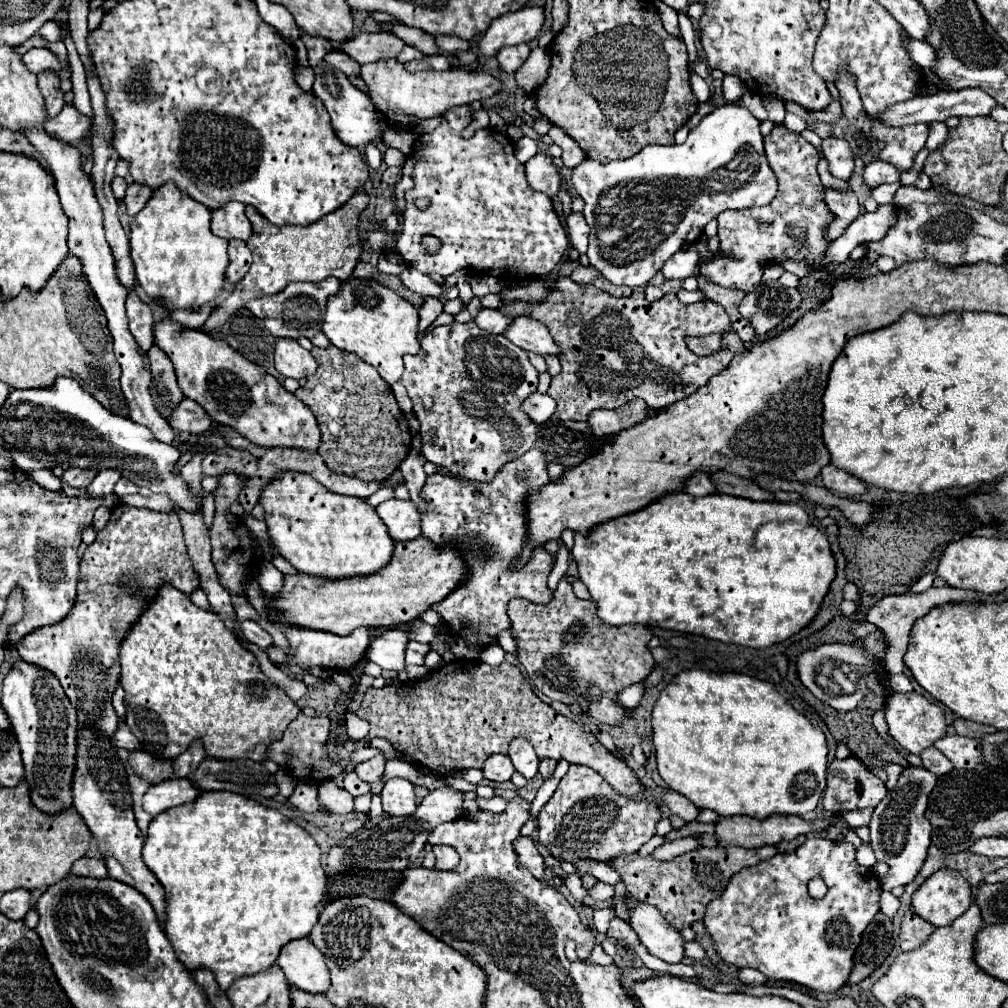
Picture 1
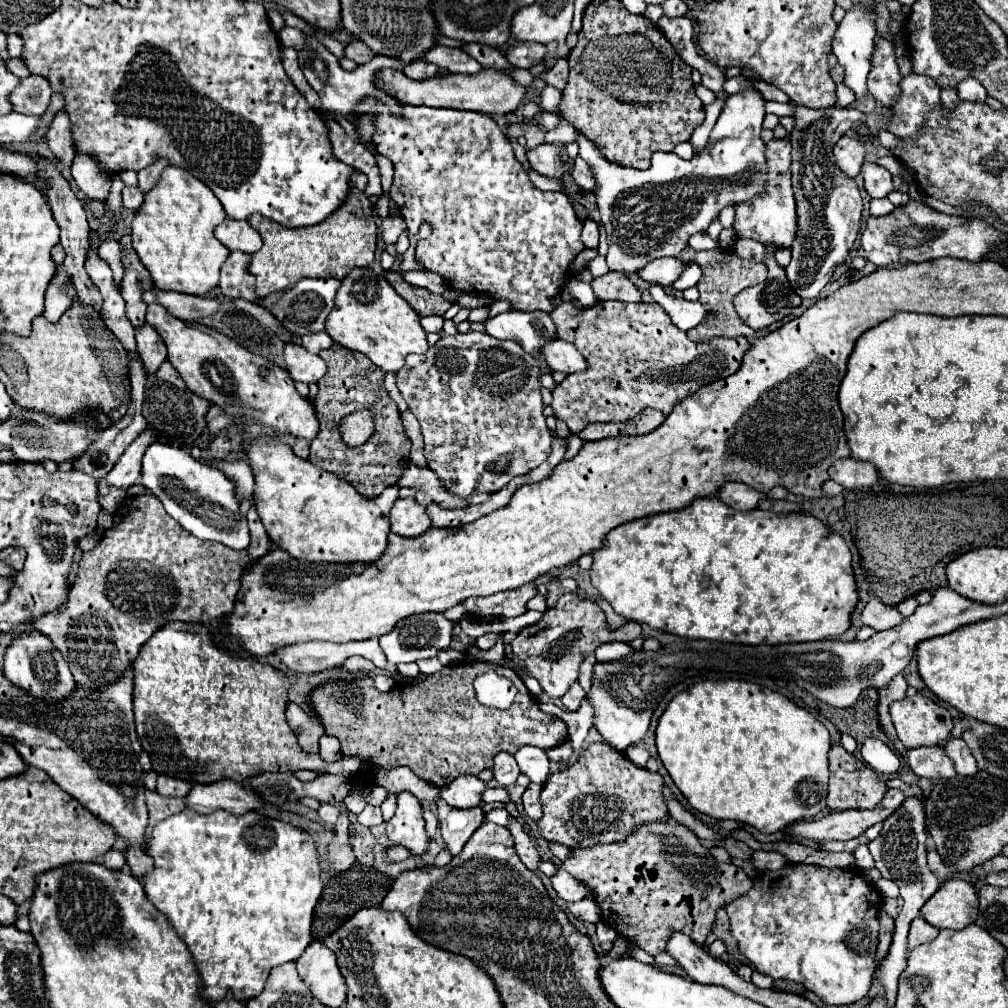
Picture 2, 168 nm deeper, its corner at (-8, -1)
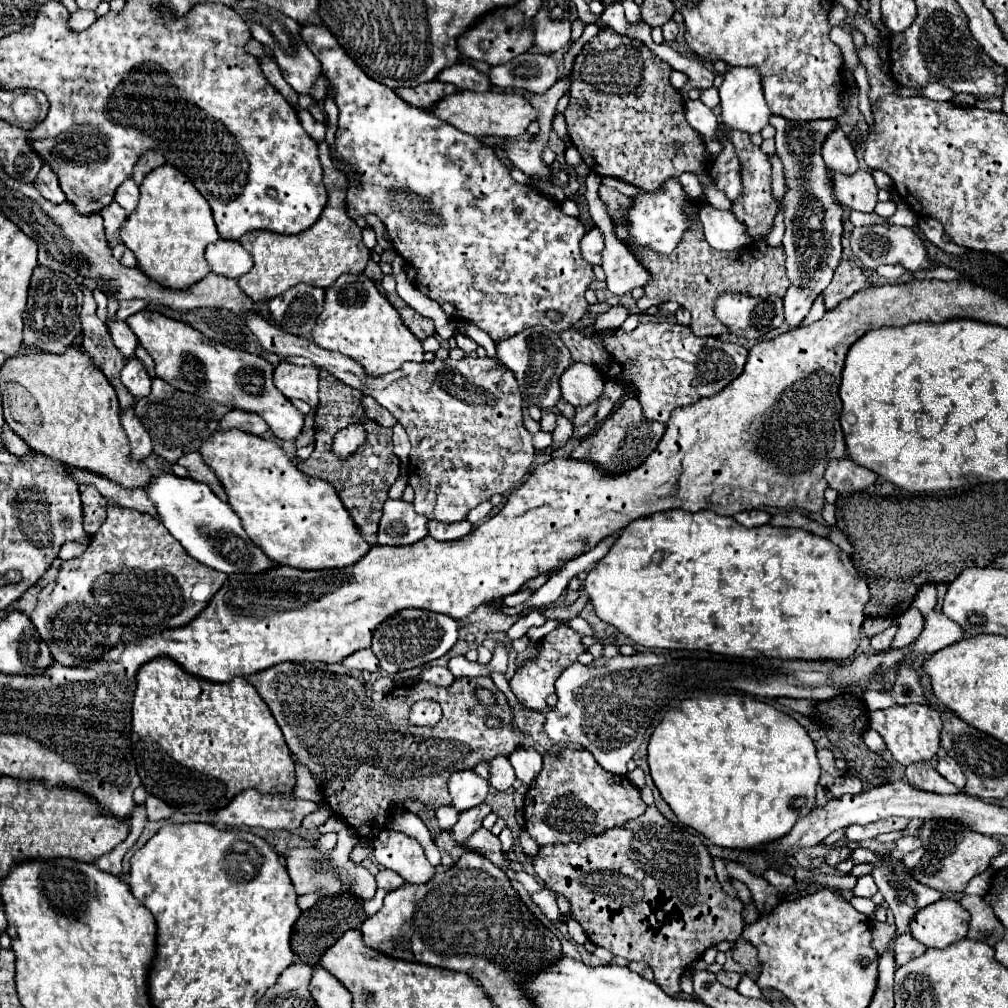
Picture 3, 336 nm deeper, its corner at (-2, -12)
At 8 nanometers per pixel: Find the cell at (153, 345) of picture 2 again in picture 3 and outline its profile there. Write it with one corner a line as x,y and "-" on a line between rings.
132,358
126,362
126,366
120,372
120,380
128,388
128,392
132,392
132,396
136,400
150,394
150,382
152,380
150,380
146,368
142,366
142,362
138,358

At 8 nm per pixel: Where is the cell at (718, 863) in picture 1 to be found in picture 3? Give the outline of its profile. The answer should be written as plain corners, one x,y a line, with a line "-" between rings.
648,806
638,820
628,820
624,826
602,832
602,836
590,836
590,840
574,844
538,848
538,854
528,856
528,860
546,888
570,902
570,912
566,916
560,914
560,922
572,918
596,946
604,946
614,956
626,960
646,962
654,972
654,982
668,996
678,996
682,992
680,978
692,968
692,962
700,960
708,948
722,940
736,942
744,928
740,916
744,904
724,894
712,868
712,856
700,834
672,824
656,806

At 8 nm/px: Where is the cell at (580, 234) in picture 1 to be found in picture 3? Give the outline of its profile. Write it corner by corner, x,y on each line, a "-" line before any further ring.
592,228
590,232
586,232
580,246
582,246
582,256
584,256
586,262
590,262
592,266
602,262
604,240
602,240
602,232
598,232
598,228

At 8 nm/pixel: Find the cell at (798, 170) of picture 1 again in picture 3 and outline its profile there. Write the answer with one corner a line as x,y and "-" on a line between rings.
718,124
716,132
714,132
714,140
718,140
722,136
722,132
728,136
728,140
732,140
734,150
738,152
738,158
740,158
740,164
742,164
742,192
738,194
738,200
732,202
732,212
748,228
748,232
754,238
766,236
772,230
774,216
778,212
778,204
774,202
774,198
770,194
770,160
758,146
754,146
750,142
750,136
746,132
726,130
722,124

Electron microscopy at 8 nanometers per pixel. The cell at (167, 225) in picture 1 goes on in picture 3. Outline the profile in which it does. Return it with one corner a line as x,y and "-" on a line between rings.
170,164
156,168
142,180
138,206
120,228
120,238
136,254
138,266
146,276
176,290
190,288
210,274
204,250
210,242
220,240
206,198

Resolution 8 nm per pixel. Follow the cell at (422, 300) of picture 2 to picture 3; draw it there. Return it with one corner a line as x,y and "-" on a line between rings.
388,294
388,298
390,298
390,302
396,306
396,310
398,310
402,322
406,324
406,328
408,328
418,340
424,340
424,338
428,338
428,336
434,334
434,322
432,322
432,320
420,316
416,310
412,310
408,304
404,304
398,296

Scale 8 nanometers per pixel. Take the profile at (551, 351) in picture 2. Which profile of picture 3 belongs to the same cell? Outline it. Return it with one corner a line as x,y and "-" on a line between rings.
576,362
572,364
562,376
560,376
560,388
566,402
576,406
588,406
598,400
604,388
604,380
598,372
598,368
592,368
590,364

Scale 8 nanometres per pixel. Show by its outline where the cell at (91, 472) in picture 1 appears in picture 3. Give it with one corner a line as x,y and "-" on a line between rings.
82,288
82,292
84,292
84,306
80,314
84,332
82,348
88,352
88,356
92,356
92,364
98,366
108,378
108,382
114,386
120,408
130,408
134,404
134,398
120,382
120,370
124,366
124,358
114,346
106,324
96,316
96,300
92,292
88,288

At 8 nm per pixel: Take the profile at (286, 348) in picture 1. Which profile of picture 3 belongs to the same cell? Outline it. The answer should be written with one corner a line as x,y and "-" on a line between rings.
280,362
274,370
274,384
286,398
298,398
318,406
318,368
316,366
294,366

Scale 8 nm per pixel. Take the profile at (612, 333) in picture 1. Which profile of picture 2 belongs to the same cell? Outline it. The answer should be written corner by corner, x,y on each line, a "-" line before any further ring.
562,301
550,313
560,339
574,343
574,347
588,361
588,369
568,375
552,391
552,409
572,433
580,433
592,421
628,421
642,409
654,407
668,415
676,403
682,403
688,395
700,387
724,379
738,371
742,355
750,343
746,337
716,339
710,343
694,343
680,331
670,315
656,303
622,303
622,301
598,301
592,307
576,307
572,301

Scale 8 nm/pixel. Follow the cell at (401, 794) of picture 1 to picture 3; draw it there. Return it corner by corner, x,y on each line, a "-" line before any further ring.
380,832
378,840
374,840
374,856
384,868
394,870
408,884
426,884
436,874
424,848
404,832

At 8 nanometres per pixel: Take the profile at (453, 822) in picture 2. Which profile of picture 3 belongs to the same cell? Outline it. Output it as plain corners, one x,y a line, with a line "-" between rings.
480,804
480,806
474,806
466,812
460,814
460,820
458,824
454,826
454,832
450,834
458,844
462,844
472,832
478,830
478,826
482,826
482,820
492,812
492,808
488,804

